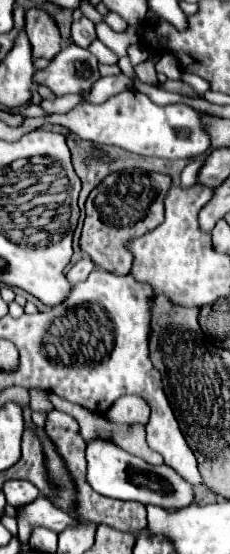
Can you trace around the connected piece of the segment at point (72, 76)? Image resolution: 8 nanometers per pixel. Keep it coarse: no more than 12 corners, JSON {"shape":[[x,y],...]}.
{"shape":[[63,48],[35,84],[55,96],[87,92],[99,78],[95,56]]}

